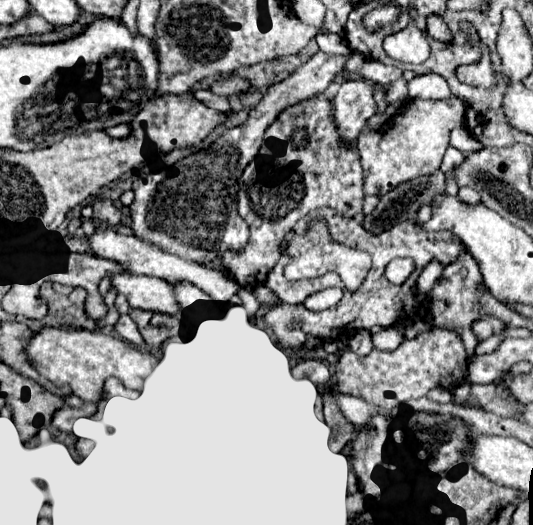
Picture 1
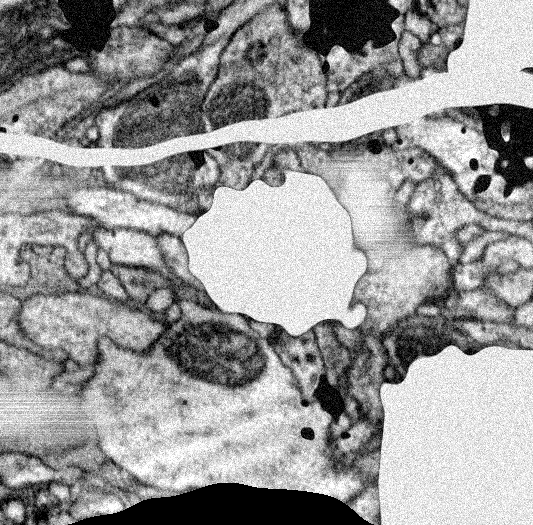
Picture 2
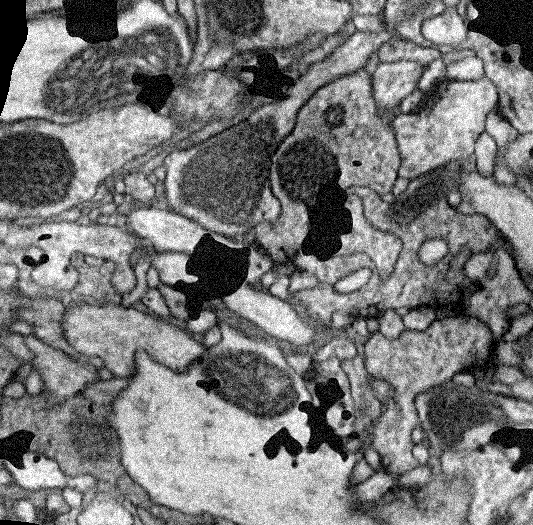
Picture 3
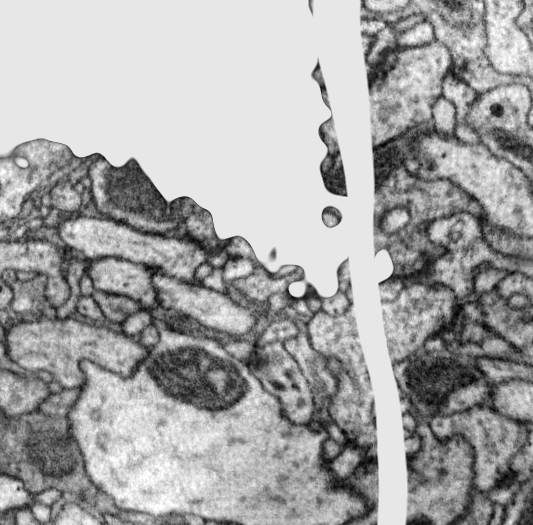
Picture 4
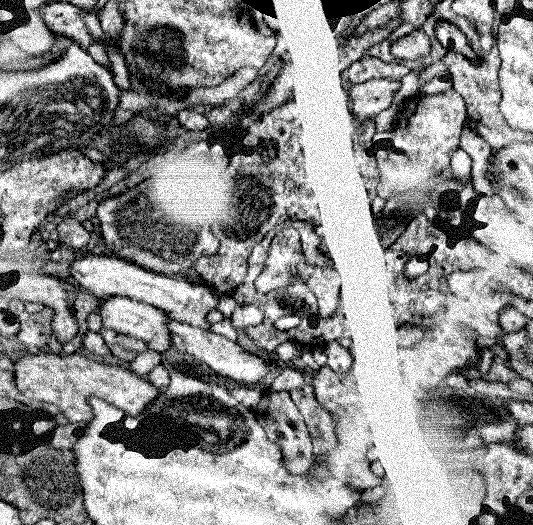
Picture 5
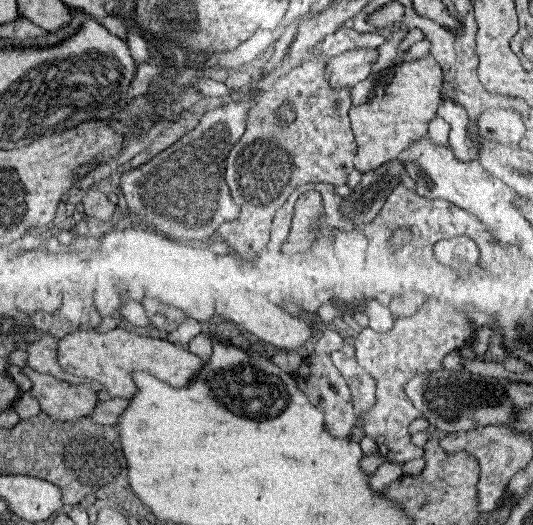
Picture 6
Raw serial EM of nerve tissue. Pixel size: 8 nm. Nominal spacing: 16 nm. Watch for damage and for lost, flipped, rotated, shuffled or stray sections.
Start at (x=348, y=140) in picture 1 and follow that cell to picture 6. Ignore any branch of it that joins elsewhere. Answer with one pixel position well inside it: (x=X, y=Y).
(x=354, y=66)

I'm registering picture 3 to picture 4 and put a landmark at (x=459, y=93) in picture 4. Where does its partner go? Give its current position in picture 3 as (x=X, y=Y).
(x=502, y=132)

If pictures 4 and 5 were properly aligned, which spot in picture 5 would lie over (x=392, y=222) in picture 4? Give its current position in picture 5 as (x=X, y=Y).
(x=412, y=269)

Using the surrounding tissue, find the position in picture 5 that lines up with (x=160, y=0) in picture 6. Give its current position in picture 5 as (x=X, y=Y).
(x=146, y=31)

